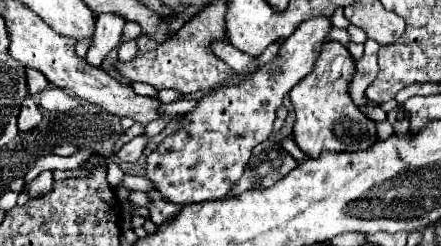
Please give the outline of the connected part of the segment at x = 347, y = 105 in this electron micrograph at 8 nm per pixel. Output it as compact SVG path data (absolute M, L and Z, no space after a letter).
M326 41L312 73L298 81L298 85L294 85L290 91L290 101L296 113L292 137L296 145L312 159L316 159L322 151L364 151L378 141L376 123L362 115L350 99L348 87L356 73L354 69L356 61L350 51L342 43Z

